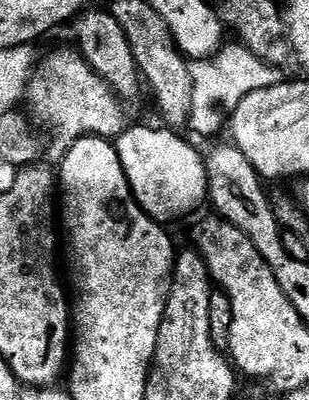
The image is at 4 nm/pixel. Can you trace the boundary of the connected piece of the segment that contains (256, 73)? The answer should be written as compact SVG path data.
M242 44L225 45L216 56L195 61L191 65L193 72L192 112L190 126L198 134L218 134L227 129L233 119L236 108L244 96L260 88L279 85L280 78L270 64L257 58L252 51Z

